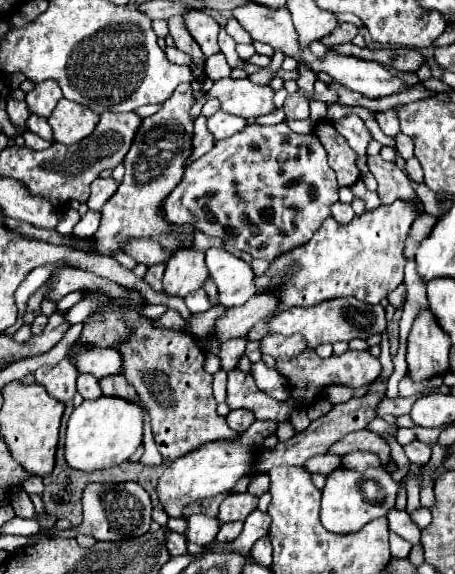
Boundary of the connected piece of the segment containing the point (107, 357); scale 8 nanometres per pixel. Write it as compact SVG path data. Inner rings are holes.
M70 345L68 359L74 363L74 367L80 373L90 373L90 375L96 375L98 379L106 377L106 375L120 373L122 357L120 357L118 351L100 349L100 347L88 347L88 351L80 351L80 355L76 355L76 349L80 351L80 347ZM72 355L76 355L78 359L72 359Z

